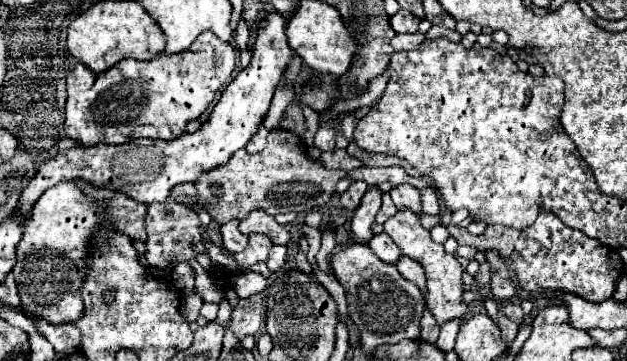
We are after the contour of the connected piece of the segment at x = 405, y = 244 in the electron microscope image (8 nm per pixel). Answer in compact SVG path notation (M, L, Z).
M399 209L393 217L389 217L385 221L385 233L391 235L391 239L395 241L395 245L401 249L403 255L415 259L423 271L425 271L425 277L427 277L427 307L431 309L431 313L435 315L437 323L443 325L445 321L449 319L463 319L465 311L467 311L467 305L463 303L461 295L463 295L463 283L461 283L461 273L463 273L463 267L459 265L459 261L455 259L455 255L449 255L445 253L443 245L435 243L431 237L429 237L429 231L421 227L419 223L419 217L413 213L413 211L407 211L407 209Z

